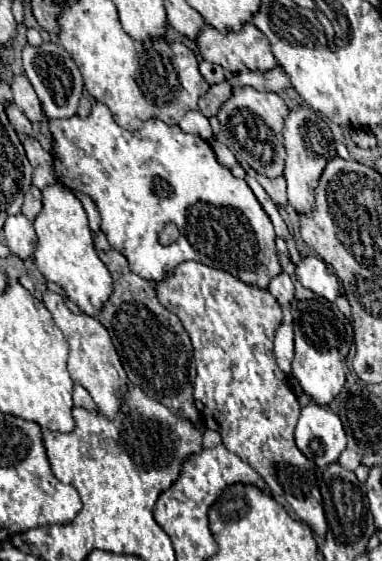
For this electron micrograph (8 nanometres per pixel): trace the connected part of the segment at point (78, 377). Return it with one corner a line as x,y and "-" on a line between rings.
45,291
43,293
43,303
51,311
55,325
67,337
67,343
69,343
69,375
71,375
71,379
81,383
89,391
89,395
93,397
93,401
97,403
99,411
105,417
113,419
115,413
121,407
119,395
125,393
125,389
127,389
127,375
125,375
125,369
123,369
123,365
119,361
115,345
111,343
111,337
109,337
107,329
95,317
71,313
69,307
65,305
65,299
59,293

